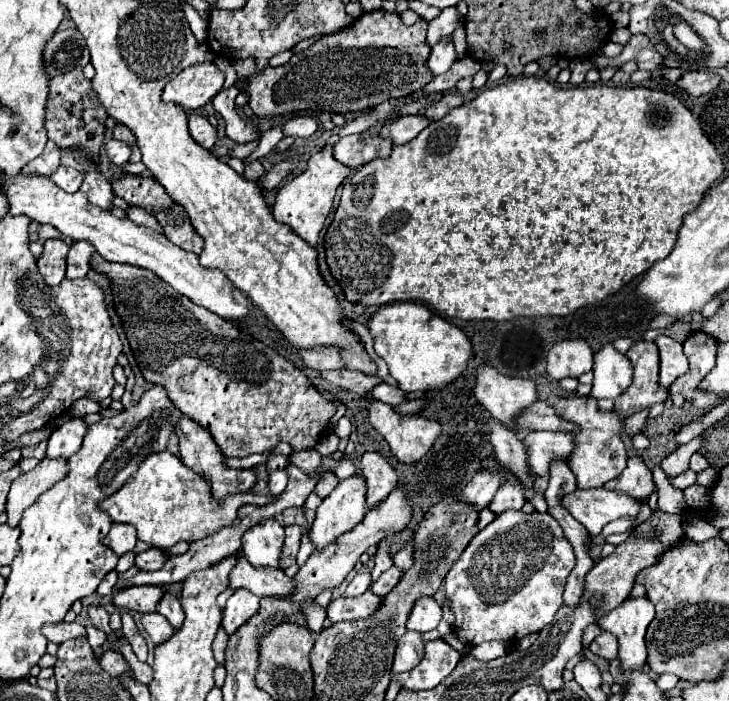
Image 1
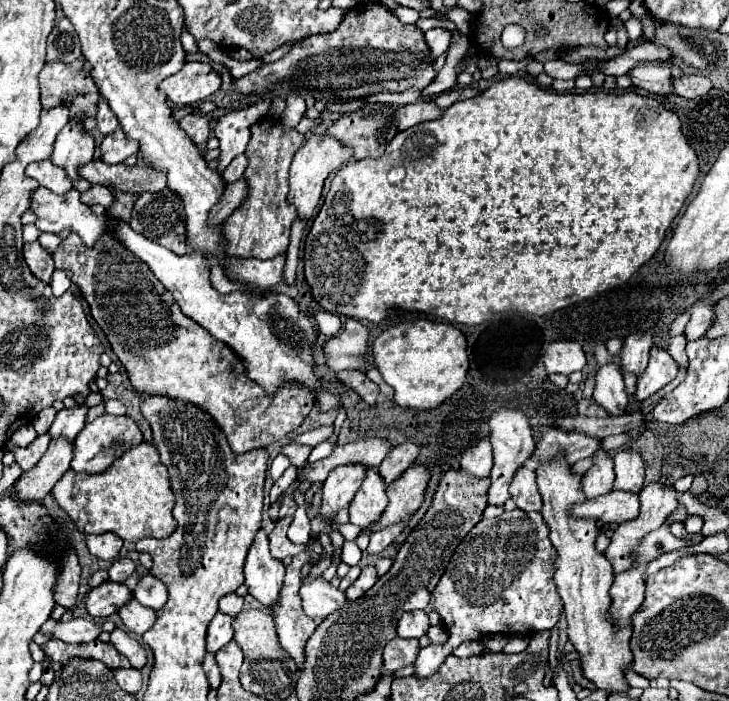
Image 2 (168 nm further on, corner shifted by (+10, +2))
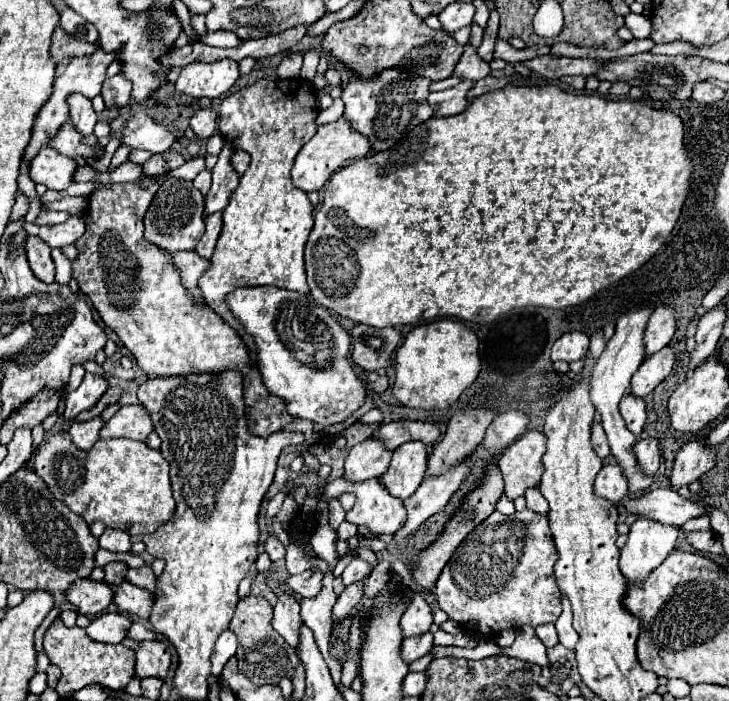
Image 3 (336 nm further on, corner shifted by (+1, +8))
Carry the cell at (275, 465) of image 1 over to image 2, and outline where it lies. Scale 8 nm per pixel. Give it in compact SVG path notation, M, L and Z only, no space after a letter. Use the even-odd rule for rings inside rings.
M290 443L281 449L281 453L288 456L290 462L296 468L299 468L303 463L307 462L308 456L312 448L306 445Z

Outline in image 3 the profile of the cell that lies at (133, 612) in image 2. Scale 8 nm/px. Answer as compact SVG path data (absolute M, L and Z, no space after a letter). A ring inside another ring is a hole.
M123 581L119 587L115 587L115 597L113 603L127 615L139 617L139 619L149 619L151 615L151 605L153 605L153 595L145 589L139 589L131 585L129 581Z

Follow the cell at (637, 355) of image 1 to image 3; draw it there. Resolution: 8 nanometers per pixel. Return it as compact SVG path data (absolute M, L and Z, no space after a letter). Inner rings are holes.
M661 305L649 317L649 323L647 323L647 329L645 329L645 335L643 335L647 357L651 353L657 353L659 349L667 347L673 333L675 333L675 315L669 307Z

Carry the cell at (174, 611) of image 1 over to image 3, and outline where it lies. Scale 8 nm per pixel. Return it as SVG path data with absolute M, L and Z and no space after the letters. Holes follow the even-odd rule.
M145 565L141 569L129 569L129 573L127 573L129 583L133 583L133 585L137 585L141 589L147 589L153 595L155 595L155 589L157 589L157 579L159 577L153 573L153 569L149 565Z

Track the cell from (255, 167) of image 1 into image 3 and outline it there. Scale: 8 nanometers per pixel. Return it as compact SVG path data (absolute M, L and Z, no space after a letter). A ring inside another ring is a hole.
M237 149L237 151L233 153L233 157L231 157L231 165L233 165L233 169L235 169L239 175L243 175L243 173L247 171L247 167L249 167L249 157L247 157L247 153L243 153L241 149Z

